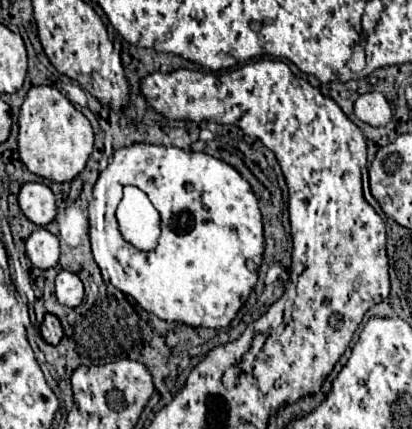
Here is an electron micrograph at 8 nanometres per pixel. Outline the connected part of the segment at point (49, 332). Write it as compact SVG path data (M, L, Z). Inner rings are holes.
M45 314L45 320L41 324L41 336L45 342L49 344L57 344L63 336L63 328L59 324L59 320L53 314Z

